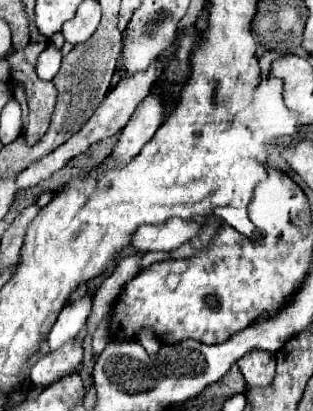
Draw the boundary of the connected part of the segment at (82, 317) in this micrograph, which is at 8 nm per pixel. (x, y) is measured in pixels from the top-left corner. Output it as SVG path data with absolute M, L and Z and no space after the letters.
M84 294L82 298L66 304L48 334L50 350L56 350L62 344L66 344L68 340L76 338L84 330L86 320L90 316L90 310L92 310L92 296L90 294Z

